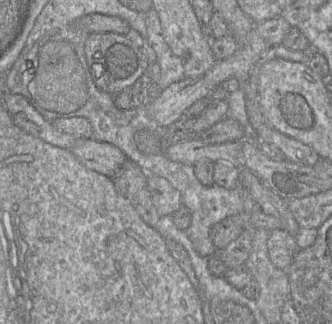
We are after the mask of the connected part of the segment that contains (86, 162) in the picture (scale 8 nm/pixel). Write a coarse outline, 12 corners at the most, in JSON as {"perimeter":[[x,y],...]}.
{"perimeter":[[78,139],[71,151],[110,178],[127,160],[116,146]]}

